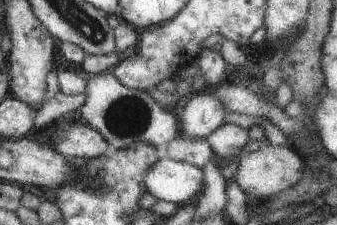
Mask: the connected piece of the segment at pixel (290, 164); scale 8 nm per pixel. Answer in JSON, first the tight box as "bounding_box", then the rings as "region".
{"bounding_box":[234,142,307,199],"region":[[[267,142],[257,152],[246,154],[237,161],[237,172],[234,179],[239,188],[249,195],[261,199],[275,197],[282,191],[293,187],[302,180],[304,170],[307,168],[306,160],[294,147],[273,146]]]}

